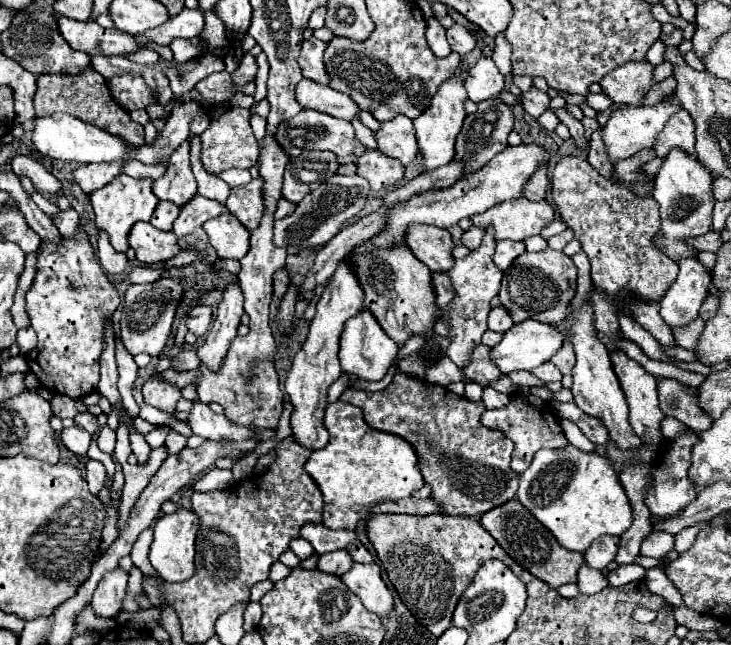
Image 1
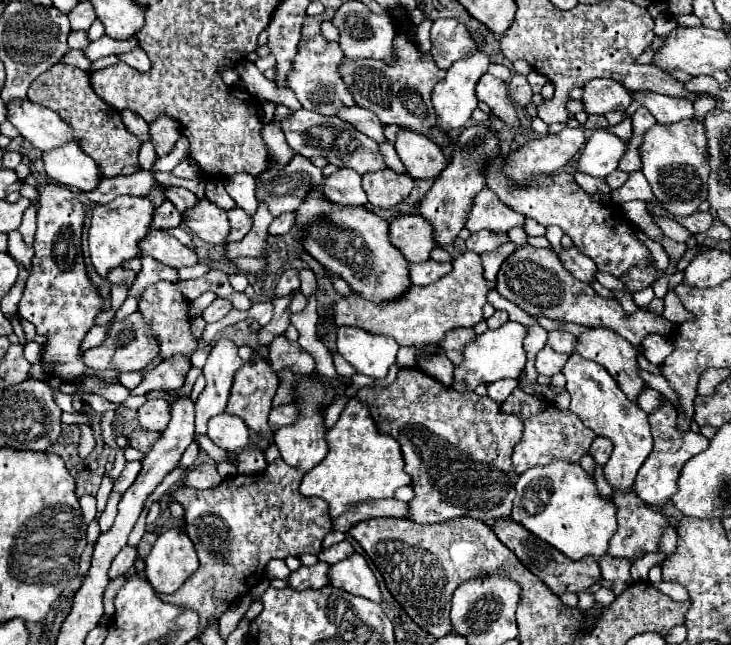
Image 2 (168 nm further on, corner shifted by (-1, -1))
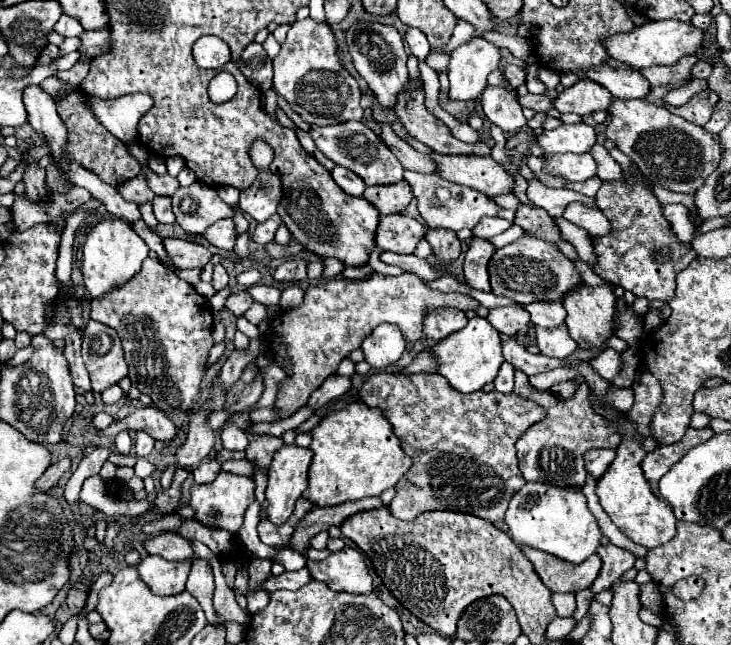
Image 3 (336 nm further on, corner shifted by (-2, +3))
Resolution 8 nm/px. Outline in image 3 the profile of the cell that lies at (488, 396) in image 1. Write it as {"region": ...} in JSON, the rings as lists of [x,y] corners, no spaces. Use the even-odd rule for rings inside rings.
{"region":[[[503,363],[503,367],[501,367],[501,371],[497,373],[497,377],[495,377],[495,389],[497,391],[501,391],[501,393],[511,393],[513,391],[513,365],[511,363]]]}

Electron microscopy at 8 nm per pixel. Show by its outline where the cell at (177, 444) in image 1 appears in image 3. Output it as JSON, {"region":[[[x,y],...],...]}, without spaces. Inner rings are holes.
{"region":[[[147,257],[139,275],[129,279],[121,289],[115,289],[97,301],[91,301],[89,315],[91,319],[105,323],[119,333],[125,351],[125,361],[129,365],[127,377],[131,379],[131,385],[135,389],[147,393],[153,399],[153,405],[163,413],[187,413],[191,409],[193,399],[199,393],[201,379],[207,371],[209,349],[213,347],[213,313],[209,301],[203,295],[199,295],[187,281],[179,279],[175,273],[161,269],[161,263],[157,259]]]}

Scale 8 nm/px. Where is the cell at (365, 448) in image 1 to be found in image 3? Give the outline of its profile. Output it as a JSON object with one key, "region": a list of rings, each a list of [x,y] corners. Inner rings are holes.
{"region":[[[353,401],[325,415],[311,429],[311,437],[309,449],[313,451],[313,461],[309,465],[309,489],[303,497],[317,507],[333,507],[345,501],[381,495],[385,489],[395,487],[411,467],[411,459],[403,453],[389,421],[377,407],[371,409],[363,401]]]}

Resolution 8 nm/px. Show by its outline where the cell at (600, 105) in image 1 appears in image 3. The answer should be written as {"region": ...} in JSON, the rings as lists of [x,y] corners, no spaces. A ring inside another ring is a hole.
{"region":[[[527,93],[525,97],[519,97],[519,103],[523,105],[523,107],[531,107],[531,109],[535,109],[535,111],[541,111],[541,113],[547,113],[547,111],[551,111],[553,107],[551,107],[551,97],[545,97],[545,95],[531,95],[531,93]]]}

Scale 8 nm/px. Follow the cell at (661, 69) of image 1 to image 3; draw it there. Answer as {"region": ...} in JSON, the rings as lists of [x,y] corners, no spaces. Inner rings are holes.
{"region":[[[617,147],[609,152],[622,168],[623,181],[601,181],[601,187],[595,195],[595,203],[609,219],[611,231],[603,237],[593,237],[593,249],[597,253],[593,271],[601,279],[631,291],[635,297],[645,297],[649,301],[669,301],[675,295],[677,273],[681,273],[697,257],[697,253],[689,243],[677,239],[669,221],[663,217],[663,205],[657,201],[649,185],[631,175],[632,161],[629,157]]]}

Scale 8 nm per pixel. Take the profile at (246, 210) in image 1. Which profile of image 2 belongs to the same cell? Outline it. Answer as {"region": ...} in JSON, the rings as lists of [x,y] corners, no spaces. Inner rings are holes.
{"region":[[[242,207],[230,209],[228,219],[230,219],[230,227],[232,227],[228,241],[240,241],[252,229],[252,217]]]}

